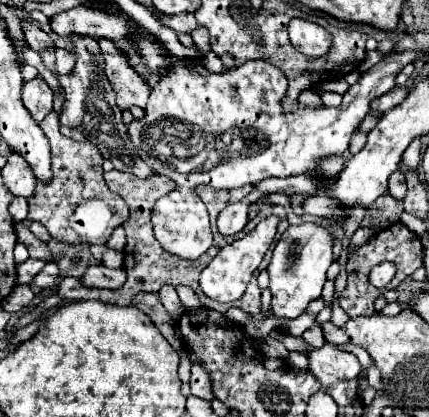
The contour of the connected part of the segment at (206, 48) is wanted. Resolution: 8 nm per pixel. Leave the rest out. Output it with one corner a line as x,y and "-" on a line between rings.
199,27
199,29
193,33
193,41
195,41
195,47
199,47
199,51
203,51
203,55
211,51
211,45
209,45
207,31
205,31
203,27

